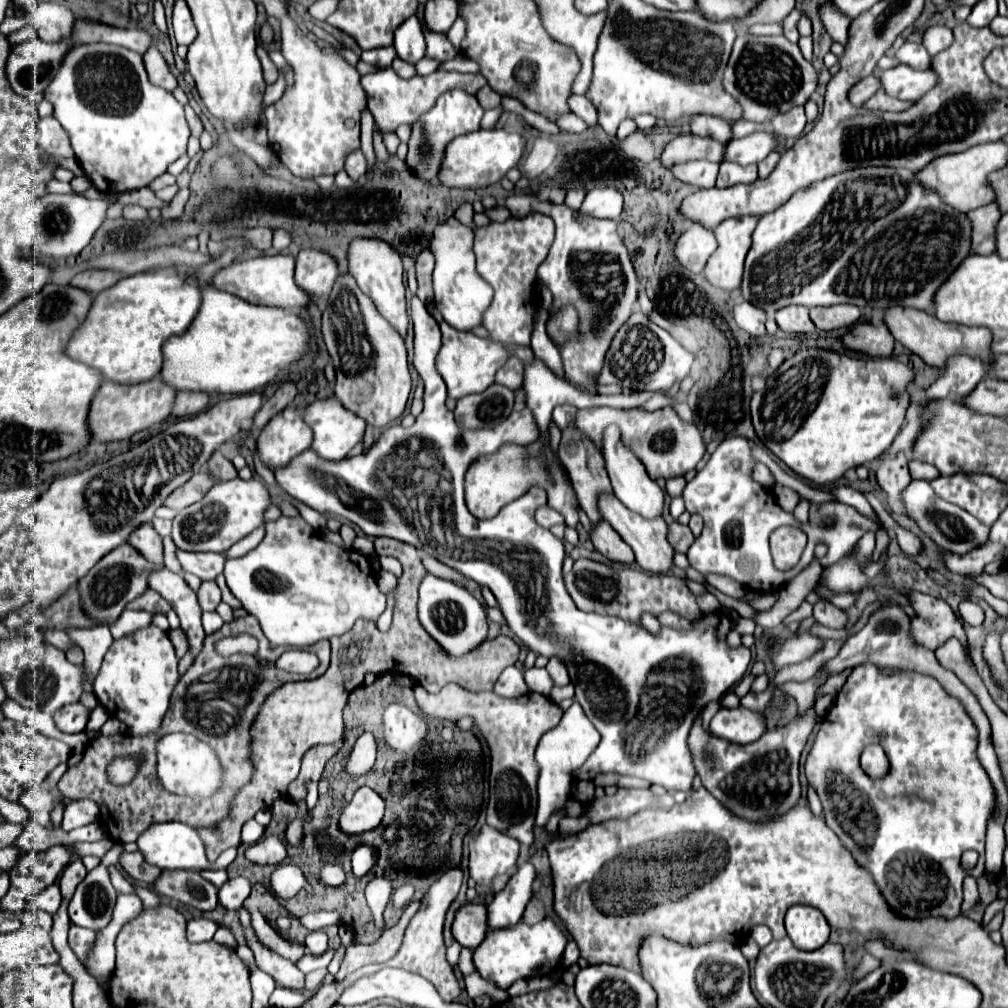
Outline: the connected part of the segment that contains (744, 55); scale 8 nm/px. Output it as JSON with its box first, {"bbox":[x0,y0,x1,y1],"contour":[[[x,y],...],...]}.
{"bbox":[723,34,817,122],"contour":[[[745,34],[737,36],[733,44],[733,54],[723,74],[723,88],[741,104],[743,120],[767,122],[775,114],[803,106],[817,88],[817,72],[801,56],[799,46],[791,44],[783,34],[769,38]]]}

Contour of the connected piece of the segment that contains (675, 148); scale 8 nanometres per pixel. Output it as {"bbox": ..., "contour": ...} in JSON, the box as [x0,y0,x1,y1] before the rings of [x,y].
{"bbox":[663,134,727,166],"contour":[[[693,134],[677,136],[675,140],[671,140],[665,146],[663,164],[671,166],[679,160],[695,160],[695,158],[721,162],[725,156],[725,148],[727,148],[727,144],[719,142],[715,138],[701,138],[701,136],[693,136]]]}

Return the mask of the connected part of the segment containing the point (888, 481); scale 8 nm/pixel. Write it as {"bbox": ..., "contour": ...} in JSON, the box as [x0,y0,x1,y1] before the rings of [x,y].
{"bbox":[877,454,911,502],"contour":[[[905,454],[895,456],[895,460],[881,460],[877,468],[877,482],[891,500],[903,502],[903,490],[911,484]]]}

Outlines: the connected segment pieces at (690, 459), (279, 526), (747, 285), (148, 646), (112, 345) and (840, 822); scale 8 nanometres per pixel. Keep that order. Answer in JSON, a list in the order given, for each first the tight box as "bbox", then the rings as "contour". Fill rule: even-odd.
[{"bbox":[579,406,705,478],"contour":[[[593,406],[579,410],[579,430],[585,432],[597,446],[603,434],[603,428],[609,424],[617,424],[621,428],[623,442],[635,452],[635,456],[645,464],[649,476],[657,478],[675,478],[695,470],[697,462],[705,454],[705,442],[701,432],[695,424],[683,422],[673,408],[663,408],[655,412],[641,412],[641,410],[615,410],[609,406]]]},{"bbox":[225,516,385,646],"contour":[[[281,516],[275,522],[265,524],[267,532],[261,544],[241,558],[225,562],[225,578],[229,590],[241,600],[243,608],[257,616],[263,634],[273,646],[311,646],[319,640],[341,636],[359,618],[377,620],[385,610],[385,594],[379,592],[375,572],[369,560],[351,550],[343,552],[335,544],[327,544],[319,532],[315,532],[303,518]]]},{"bbox":[741,168,969,314],"contour":[[[855,168],[855,172],[843,172],[821,180],[819,184],[811,184],[811,188],[805,188],[803,192],[795,192],[787,204],[761,216],[761,222],[753,232],[749,276],[743,276],[741,294],[747,302],[767,314],[775,314],[791,304],[811,308],[845,302],[881,312],[891,306],[911,306],[929,312],[937,290],[969,254],[969,216],[945,204],[939,192],[923,188],[913,172],[895,168]],[[847,182],[855,182],[855,198],[835,198],[835,192]]]},{"bbox":[93,624,179,736],"contour":[[[149,624],[119,640],[113,640],[93,688],[97,688],[99,704],[111,716],[125,722],[131,736],[147,736],[159,732],[177,680],[179,674],[173,644],[163,628]]]},{"bbox":[67,270,201,384],"contour":[[[155,270],[127,276],[119,280],[119,284],[111,286],[107,292],[99,292],[99,296],[95,296],[95,304],[91,306],[91,312],[87,314],[83,328],[79,328],[79,332],[75,332],[75,336],[71,338],[71,344],[67,344],[67,354],[87,366],[101,370],[107,380],[119,384],[137,384],[151,380],[161,372],[163,366],[161,348],[165,340],[183,334],[197,316],[199,306],[201,306],[201,290],[189,280],[183,280],[183,276],[179,276],[175,270]]]},{"bbox":[805,664,997,920],"contour":[[[875,664],[855,666],[853,672],[849,674],[847,682],[843,684],[843,690],[839,690],[835,706],[823,716],[823,722],[819,726],[819,732],[815,736],[813,748],[811,748],[807,764],[805,764],[807,778],[817,788],[817,794],[819,794],[819,798],[823,802],[823,816],[825,816],[827,826],[839,836],[843,846],[853,854],[855,862],[873,876],[881,896],[887,902],[887,906],[901,918],[907,918],[907,920],[923,920],[923,918],[929,918],[929,916],[945,918],[945,920],[957,918],[961,914],[961,902],[963,902],[963,892],[961,892],[963,876],[971,874],[973,878],[979,878],[979,870],[985,870],[985,832],[987,832],[989,818],[995,812],[997,796],[995,796],[995,788],[993,788],[985,768],[981,766],[981,762],[977,758],[977,742],[979,742],[977,726],[975,726],[973,718],[967,714],[963,702],[959,698],[947,694],[947,690],[935,678],[919,674],[919,672],[913,672],[913,670],[899,670],[897,674],[883,674],[881,668],[875,666]],[[875,742],[883,746],[883,750],[885,750],[885,754],[889,758],[889,772],[885,776],[881,776],[881,778],[869,778],[865,774],[865,770],[861,768],[861,764],[859,764],[863,748],[867,744],[875,744]],[[965,850],[977,850],[979,852],[979,862],[977,862],[977,866],[971,872],[965,872],[961,868],[961,864],[959,864],[961,852],[965,852]]]}]

